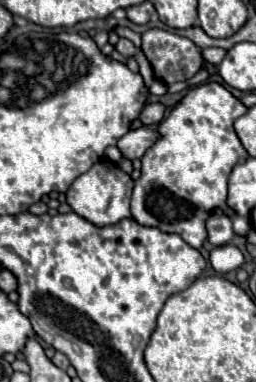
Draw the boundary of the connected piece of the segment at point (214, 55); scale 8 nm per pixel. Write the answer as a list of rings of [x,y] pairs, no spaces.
[[[212,47],[202,50],[202,57],[204,61],[218,65],[221,63],[226,53],[227,51],[222,48]]]

